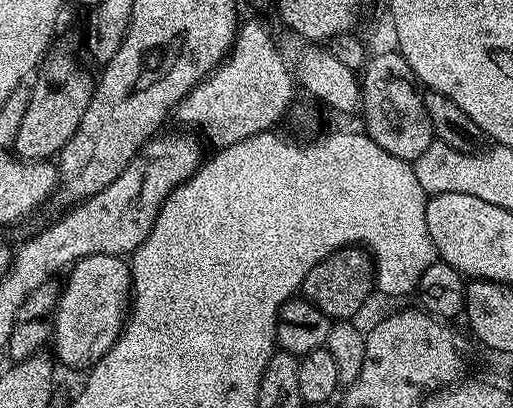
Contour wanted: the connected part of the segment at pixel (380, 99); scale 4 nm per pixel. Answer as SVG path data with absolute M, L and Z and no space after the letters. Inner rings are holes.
M384 53L371 55L366 69L360 72L360 105L361 127L367 136L376 142L388 154L401 160L411 162L418 160L430 144L435 143L432 122L428 118L428 110L424 110L422 92L414 78L414 71L408 66L402 53Z

